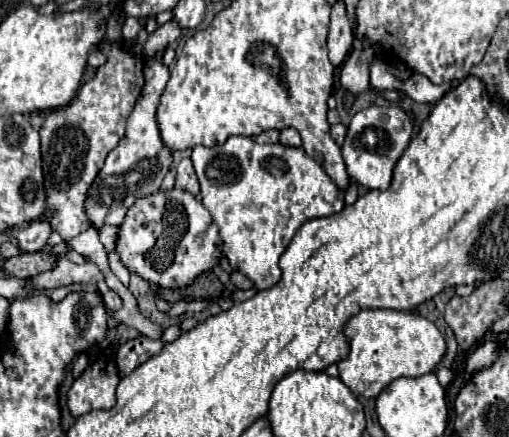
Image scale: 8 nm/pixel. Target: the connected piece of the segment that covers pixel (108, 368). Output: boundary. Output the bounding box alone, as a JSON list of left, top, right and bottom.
[67,360,119,418]

